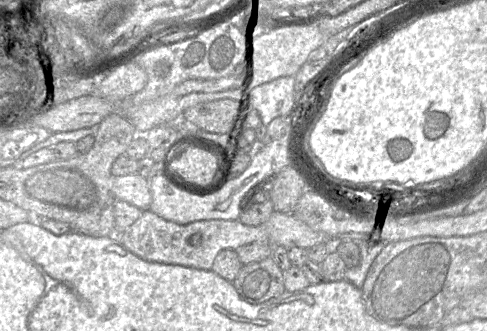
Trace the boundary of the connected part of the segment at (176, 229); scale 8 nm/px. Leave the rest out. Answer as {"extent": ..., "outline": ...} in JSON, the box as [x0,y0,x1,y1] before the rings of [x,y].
{"extent":[120,209,269,270],"outline":[[[145,209],[120,235],[120,243],[146,261],[210,270],[220,251],[236,250],[251,243],[269,243],[269,237],[265,226],[249,226],[240,220],[210,219],[179,224]]]}

